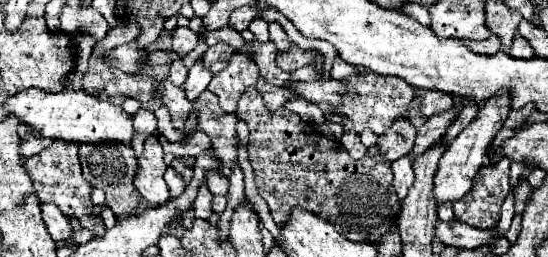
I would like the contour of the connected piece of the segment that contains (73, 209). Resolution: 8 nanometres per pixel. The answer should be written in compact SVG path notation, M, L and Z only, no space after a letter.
M52 142L48 150L42 150L40 154L30 158L22 158L22 166L30 172L34 192L40 198L40 202L54 202L66 216L76 216L84 228L92 230L94 236L104 234L102 220L98 220L98 216L92 214L92 202L90 202L92 186L82 176L76 142Z

